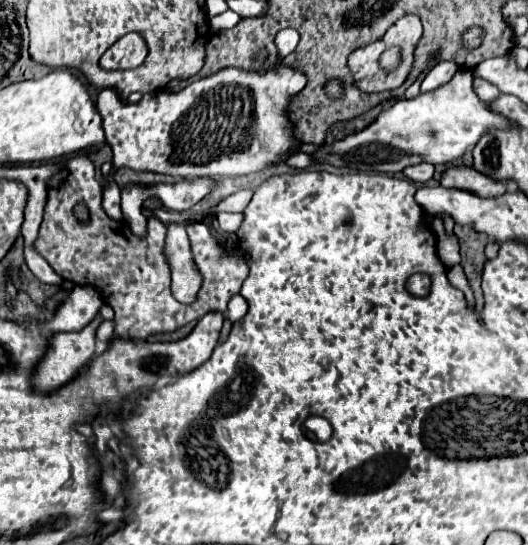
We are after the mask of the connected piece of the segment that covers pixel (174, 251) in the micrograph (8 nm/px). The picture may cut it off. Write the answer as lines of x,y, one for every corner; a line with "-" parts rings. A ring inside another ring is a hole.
187,220
181,224
167,224
167,258
171,264
173,284
171,290
179,302
191,304
201,286
201,274
195,272
195,264
191,260
189,240
185,228
197,220

